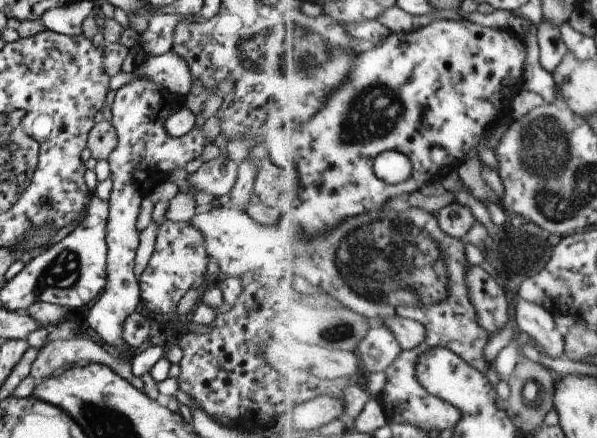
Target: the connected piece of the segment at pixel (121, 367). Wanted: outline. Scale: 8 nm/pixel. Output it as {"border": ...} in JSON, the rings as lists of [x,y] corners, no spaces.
{"border":[[[82,337],[46,342],[39,348],[35,361],[30,365],[29,375],[35,382],[39,382],[60,372],[66,365],[86,362],[106,365],[132,387],[143,392],[144,382],[138,376],[131,374],[131,366],[128,362],[108,354],[102,346]]]}

